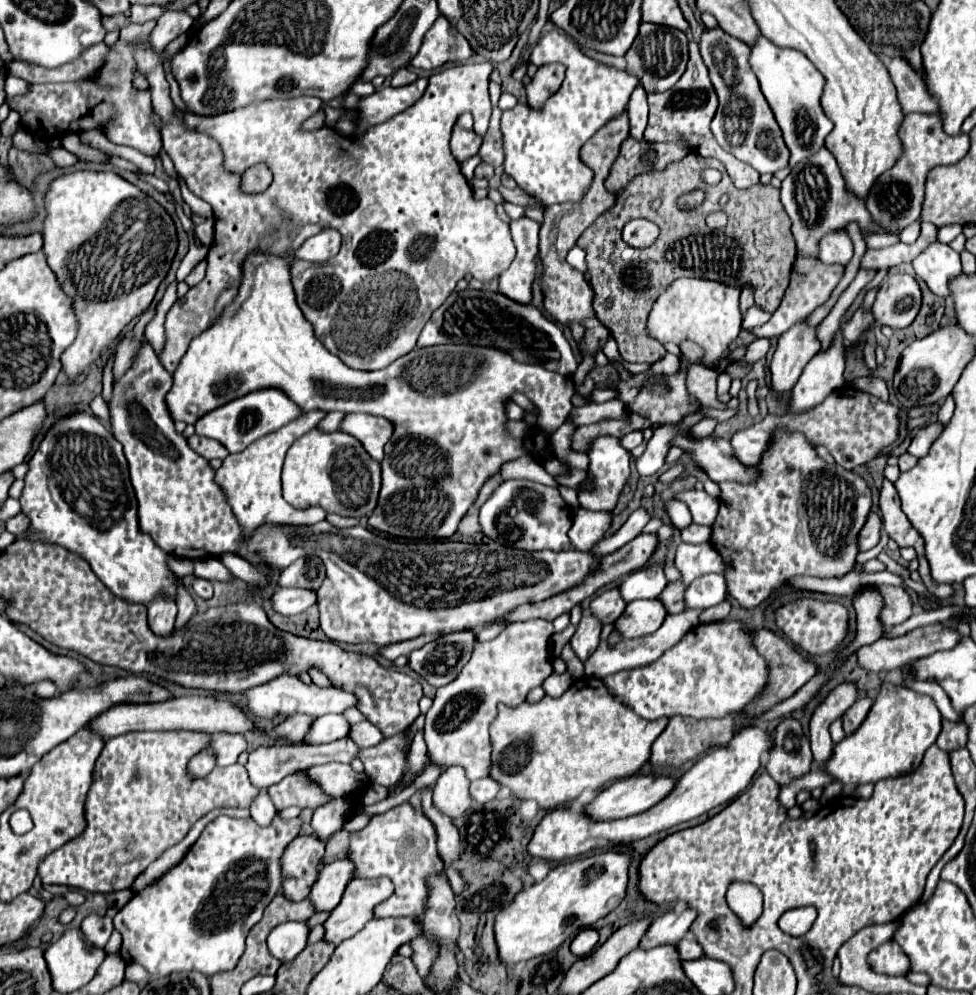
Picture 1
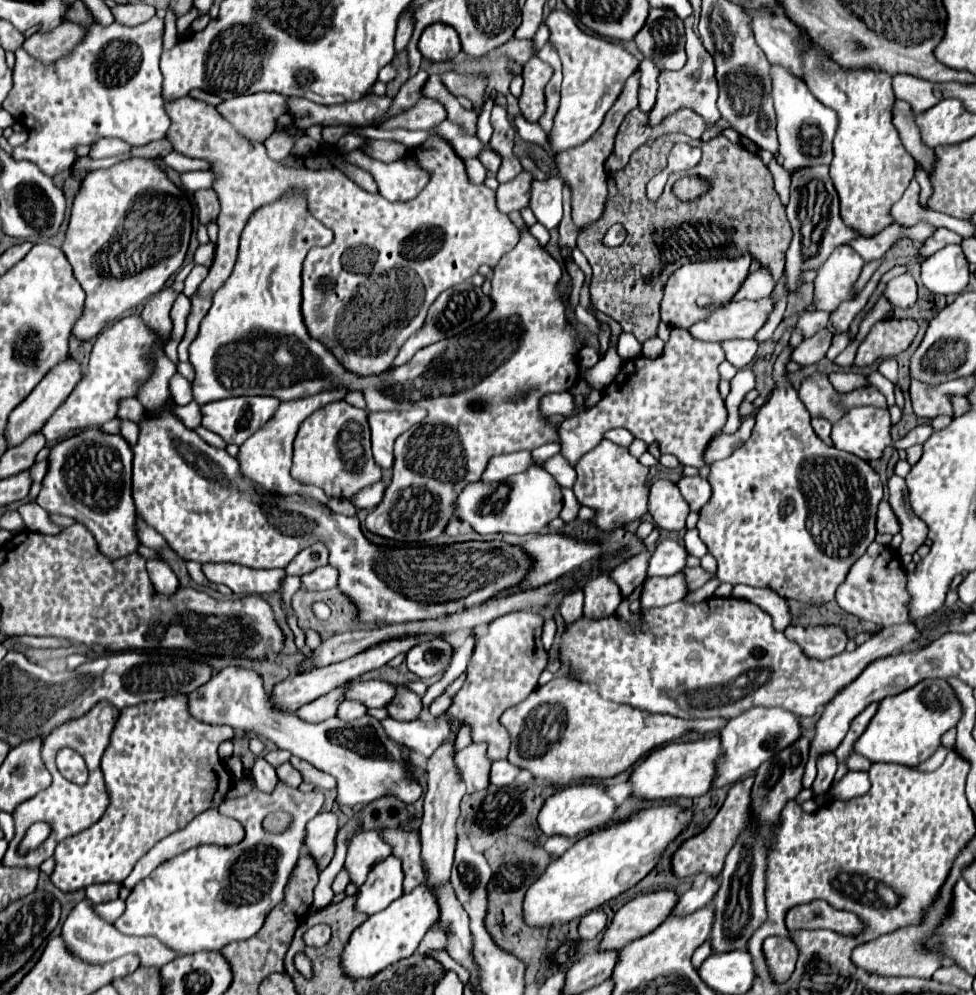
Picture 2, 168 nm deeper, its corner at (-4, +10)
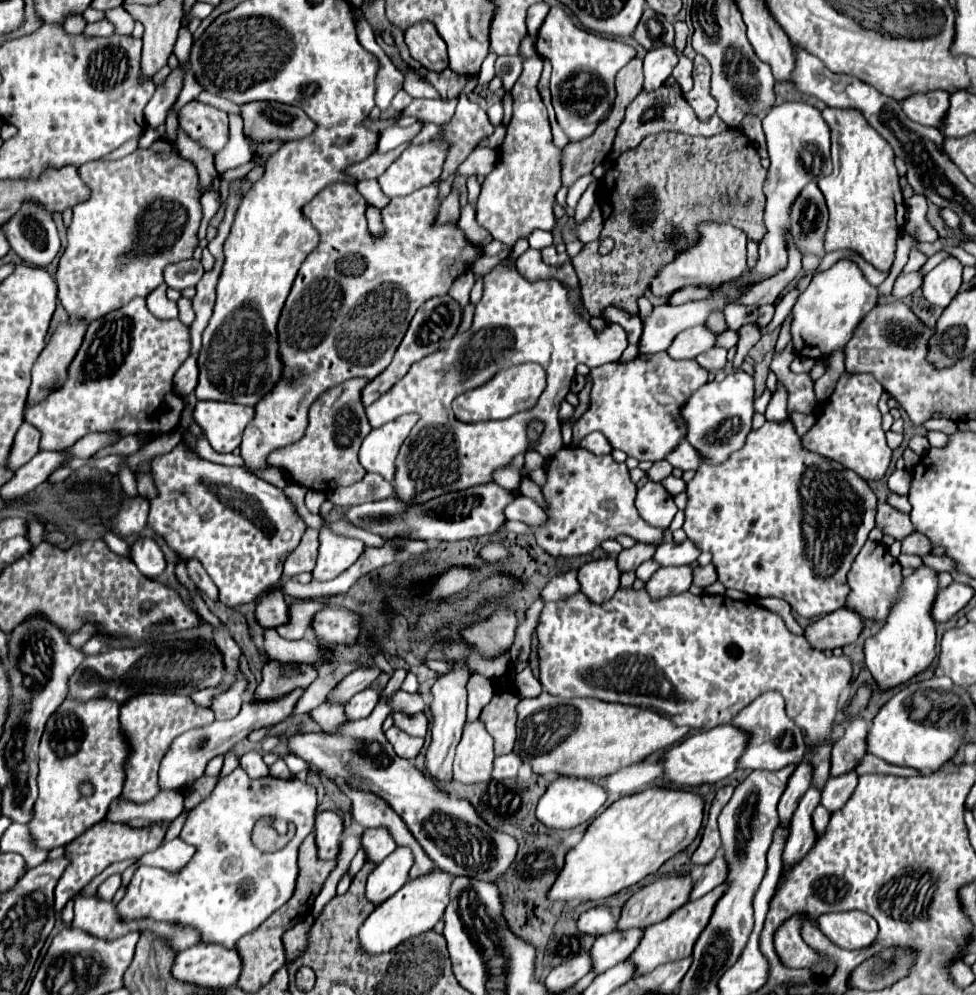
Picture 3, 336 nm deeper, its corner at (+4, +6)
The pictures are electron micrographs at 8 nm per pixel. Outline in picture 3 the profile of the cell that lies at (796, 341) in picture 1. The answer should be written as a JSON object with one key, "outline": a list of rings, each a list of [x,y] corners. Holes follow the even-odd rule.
{"outline":[[[790,420],[766,422],[760,430],[752,430],[744,448],[734,452],[722,466],[702,464],[688,482],[686,494],[688,506],[682,528],[700,550],[712,552],[718,580],[726,588],[754,598],[782,598],[804,618],[824,616],[846,604],[850,594],[846,574],[876,524],[876,494],[852,470],[806,452]]]}

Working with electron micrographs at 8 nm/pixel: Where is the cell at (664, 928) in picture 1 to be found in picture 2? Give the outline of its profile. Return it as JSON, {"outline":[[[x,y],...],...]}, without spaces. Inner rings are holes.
{"outline":[[[708,878],[706,884],[700,890],[690,888],[686,894],[682,894],[670,916],[688,916],[688,914],[708,906],[716,892],[718,892],[718,880],[716,878]]]}

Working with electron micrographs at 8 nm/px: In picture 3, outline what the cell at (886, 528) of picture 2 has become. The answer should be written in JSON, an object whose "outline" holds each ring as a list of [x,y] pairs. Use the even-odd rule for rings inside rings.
{"outline":[[[878,504],[878,514],[876,514],[876,526],[882,528],[884,534],[890,534],[896,540],[904,540],[914,532],[914,526],[910,522],[908,514],[902,514],[900,510],[894,510],[890,504]]]}

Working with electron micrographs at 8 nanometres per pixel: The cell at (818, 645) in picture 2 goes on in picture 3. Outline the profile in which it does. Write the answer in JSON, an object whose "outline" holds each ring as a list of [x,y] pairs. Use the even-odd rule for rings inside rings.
{"outline":[[[840,608],[822,616],[818,622],[804,630],[806,640],[818,650],[832,650],[838,646],[852,644],[860,638],[864,630],[864,618],[854,614],[854,610]]]}

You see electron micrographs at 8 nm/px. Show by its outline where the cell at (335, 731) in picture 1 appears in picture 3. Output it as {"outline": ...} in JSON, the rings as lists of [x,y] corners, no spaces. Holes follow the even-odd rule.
{"outline":[[[366,688],[358,692],[354,698],[346,702],[346,716],[350,720],[360,720],[360,718],[370,716],[374,706],[378,704],[378,698],[380,698],[380,690],[376,688]]]}

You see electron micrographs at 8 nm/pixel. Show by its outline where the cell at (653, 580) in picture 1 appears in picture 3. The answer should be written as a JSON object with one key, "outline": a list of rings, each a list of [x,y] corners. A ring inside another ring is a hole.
{"outline":[[[686,540],[682,544],[678,544],[678,542],[660,544],[656,548],[654,560],[660,562],[662,566],[682,566],[682,564],[692,564],[698,556],[700,556],[700,552],[694,546],[694,542]]]}

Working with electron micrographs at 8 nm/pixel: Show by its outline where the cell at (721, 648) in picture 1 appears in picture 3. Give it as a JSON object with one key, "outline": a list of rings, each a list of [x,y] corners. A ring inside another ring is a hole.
{"outline":[[[632,586],[628,588],[618,588],[616,594],[602,602],[602,604],[594,604],[590,602],[582,592],[576,592],[564,600],[558,602],[546,602],[538,628],[536,628],[536,636],[538,636],[538,666],[540,666],[540,684],[548,694],[556,694],[556,696],[590,696],[590,698],[598,698],[604,702],[620,702],[620,704],[630,704],[630,706],[640,706],[640,708],[650,708],[656,710],[664,716],[668,716],[672,722],[676,722],[678,726],[690,726],[694,730],[710,730],[716,728],[720,724],[728,724],[734,714],[738,714],[744,706],[748,706],[754,698],[758,698],[760,694],[768,692],[768,690],[778,690],[784,700],[786,700],[786,714],[790,718],[794,718],[794,722],[808,734],[808,762],[812,766],[812,786],[818,788],[820,792],[824,790],[824,784],[830,778],[830,750],[834,746],[834,742],[838,740],[838,732],[834,730],[836,724],[836,714],[838,714],[838,696],[840,692],[850,684],[852,678],[852,662],[848,656],[828,656],[822,650],[816,650],[810,646],[810,642],[804,636],[796,636],[792,634],[784,620],[776,614],[770,612],[766,608],[762,608],[756,602],[742,602],[742,600],[732,600],[728,596],[712,596],[712,594],[700,594],[694,596],[690,592],[682,592],[682,594],[674,594],[674,596],[666,596],[660,600],[654,600],[648,596],[646,588],[634,590]]]}

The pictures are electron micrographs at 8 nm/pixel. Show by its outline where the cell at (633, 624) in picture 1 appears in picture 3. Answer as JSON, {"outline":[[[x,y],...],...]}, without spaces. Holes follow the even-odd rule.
{"outline":[[[672,566],[660,568],[646,582],[646,590],[652,598],[664,598],[672,594],[686,592],[692,584],[692,568],[690,566]]]}

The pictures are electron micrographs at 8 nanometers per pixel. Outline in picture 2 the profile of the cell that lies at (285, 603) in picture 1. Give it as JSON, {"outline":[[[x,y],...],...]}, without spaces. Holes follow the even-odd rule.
{"outline":[[[322,566],[306,576],[302,576],[302,588],[308,592],[316,592],[316,590],[330,590],[336,586],[338,580],[338,572],[332,566]]]}

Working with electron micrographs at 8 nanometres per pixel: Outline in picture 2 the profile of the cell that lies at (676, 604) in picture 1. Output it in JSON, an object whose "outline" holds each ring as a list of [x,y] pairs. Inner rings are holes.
{"outline":[[[698,566],[698,568],[684,568],[682,570],[684,578],[686,578],[686,584],[688,584],[688,590],[698,590],[700,586],[704,586],[708,582],[708,574]]]}

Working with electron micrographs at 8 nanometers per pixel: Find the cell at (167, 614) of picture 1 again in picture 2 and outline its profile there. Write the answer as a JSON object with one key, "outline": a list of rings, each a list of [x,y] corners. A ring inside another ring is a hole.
{"outline":[[[162,558],[148,560],[148,574],[150,574],[150,580],[152,580],[154,588],[160,594],[174,596],[178,592],[178,588],[180,588],[178,578],[176,578],[176,574],[170,570],[170,566]]]}

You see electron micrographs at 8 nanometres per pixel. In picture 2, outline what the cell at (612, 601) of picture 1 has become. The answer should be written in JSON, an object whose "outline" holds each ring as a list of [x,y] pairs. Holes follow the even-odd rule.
{"outline":[[[650,552],[638,554],[628,558],[626,562],[622,562],[620,566],[616,566],[610,576],[612,580],[618,584],[622,596],[630,596],[638,586],[642,586],[642,582],[646,580],[646,564],[648,564]]]}

